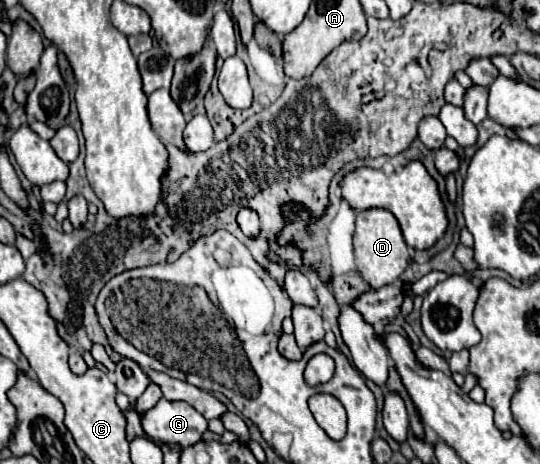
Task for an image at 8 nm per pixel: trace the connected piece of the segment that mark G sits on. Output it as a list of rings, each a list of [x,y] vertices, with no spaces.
[[[159,399],[153,409],[141,417],[143,431],[161,443],[191,447],[207,431],[207,419],[189,403]]]

